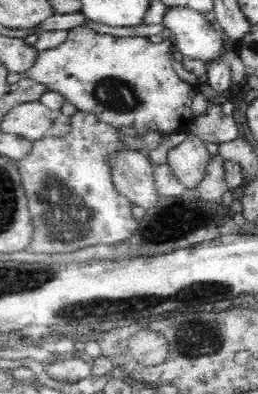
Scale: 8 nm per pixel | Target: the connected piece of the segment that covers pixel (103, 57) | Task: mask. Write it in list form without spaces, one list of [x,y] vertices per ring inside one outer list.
[[[86,26],[76,27],[74,29],[68,29],[68,37],[66,37],[64,43],[61,43],[58,47],[38,52],[34,65],[32,65],[26,73],[22,73],[22,76],[30,78],[36,82],[46,84],[46,86],[48,86],[48,91],[52,90],[64,95],[64,97],[66,97],[66,101],[75,105],[78,110],[93,113],[98,116],[98,120],[110,124],[112,128],[120,129],[121,127],[132,127],[140,133],[155,131],[156,133],[160,133],[162,136],[172,135],[172,133],[187,133],[188,126],[194,119],[190,106],[192,105],[192,99],[194,99],[194,96],[198,92],[198,87],[194,84],[187,83],[184,79],[181,79],[178,74],[176,74],[176,71],[174,71],[174,67],[172,66],[172,55],[169,53],[170,49],[173,49],[173,43],[169,36],[161,37],[159,39],[129,36],[118,37],[104,33],[97,33],[90,28],[86,28]]]

